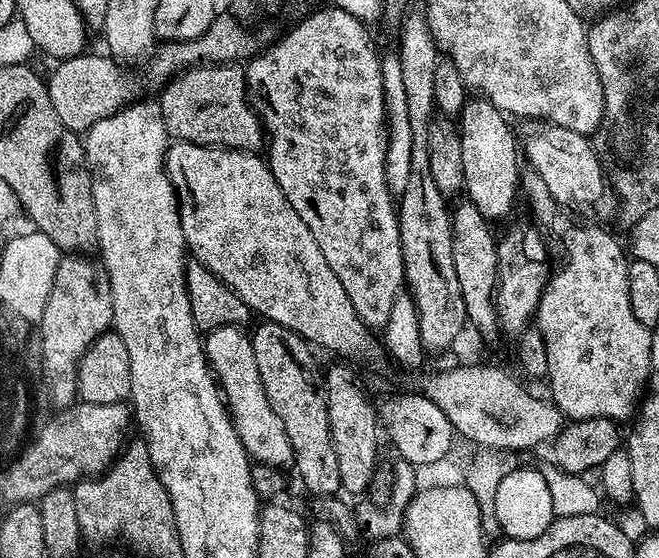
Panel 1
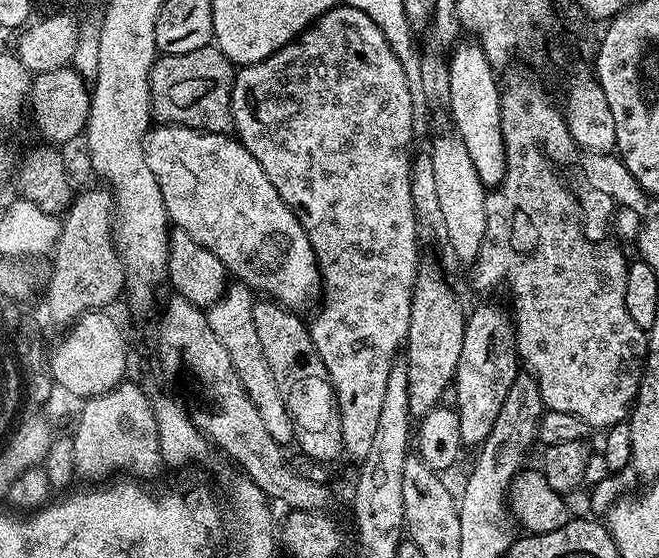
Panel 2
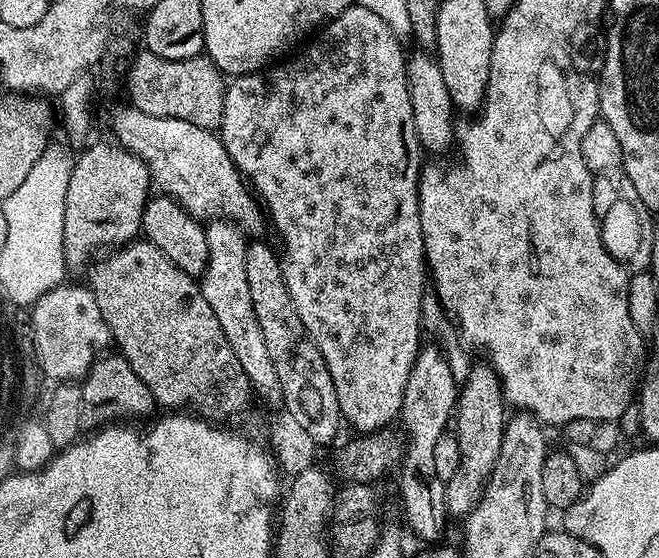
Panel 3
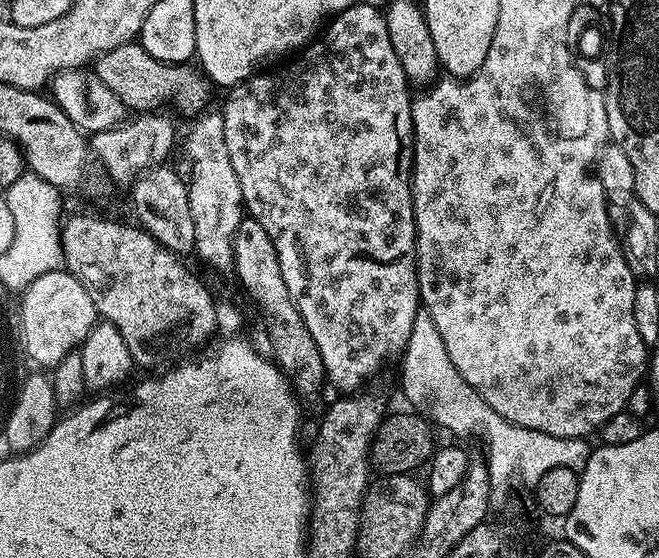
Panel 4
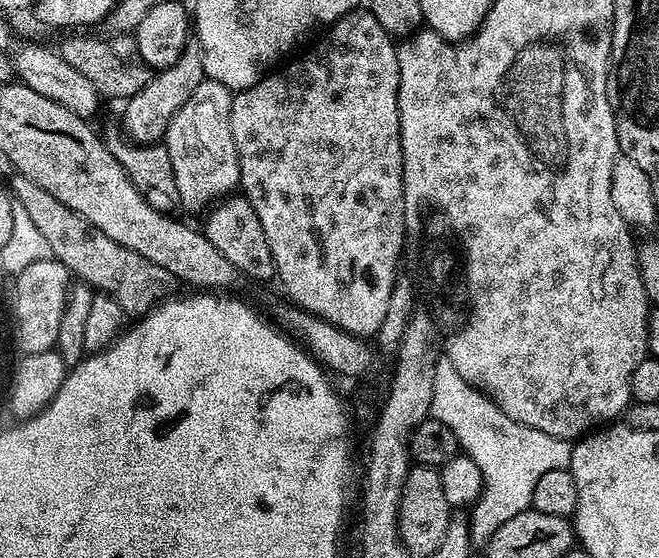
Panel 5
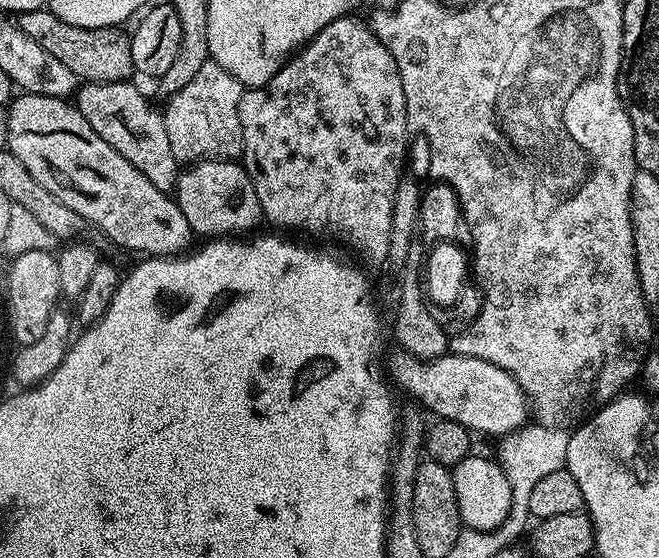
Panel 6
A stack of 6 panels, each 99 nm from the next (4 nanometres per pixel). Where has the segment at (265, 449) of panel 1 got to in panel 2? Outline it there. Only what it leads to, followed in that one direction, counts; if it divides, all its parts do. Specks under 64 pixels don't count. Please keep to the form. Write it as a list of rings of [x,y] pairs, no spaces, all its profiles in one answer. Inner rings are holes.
[[[232,282],[227,285],[218,298],[218,302],[207,309],[210,330],[222,342],[226,354],[230,354],[230,362],[234,362],[234,370],[246,390],[250,394],[250,402],[258,408],[262,423],[277,443],[285,446],[293,443],[292,419],[286,414],[286,406],[282,406],[282,398],[278,394],[278,386],[274,386],[274,378],[270,375],[270,366],[266,366],[266,358],[262,358],[262,346],[258,343],[258,330],[254,330],[254,293],[245,284]]]

